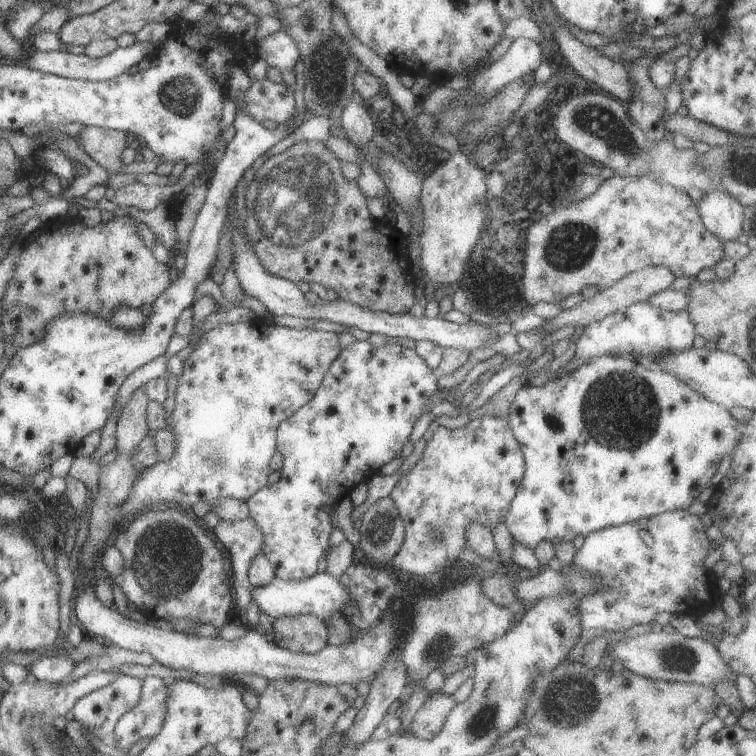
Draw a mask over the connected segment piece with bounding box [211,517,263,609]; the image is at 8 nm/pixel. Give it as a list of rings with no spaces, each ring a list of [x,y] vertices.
[[[249,517],[237,522],[219,521],[211,530],[217,543],[222,544],[230,556],[235,606],[244,608],[253,588],[247,580],[248,564],[260,552],[263,534]]]

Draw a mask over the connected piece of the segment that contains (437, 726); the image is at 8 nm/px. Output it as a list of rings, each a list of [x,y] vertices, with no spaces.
[[[433,694],[427,697],[419,710],[413,715],[410,730],[413,737],[423,740],[431,740],[431,737],[437,736],[443,728],[443,722],[451,708],[457,702],[451,694]]]

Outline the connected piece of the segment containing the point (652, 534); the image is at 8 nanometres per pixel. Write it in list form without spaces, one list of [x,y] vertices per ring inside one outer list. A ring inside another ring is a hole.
[[[679,509],[662,512],[661,514],[650,516],[649,518],[639,517],[637,520],[619,526],[605,526],[605,528],[599,528],[599,530],[587,534],[583,539],[581,547],[575,550],[572,563],[575,564],[579,570],[583,570],[583,572],[591,572],[591,576],[595,576],[595,580],[599,580],[599,588],[595,588],[595,592],[591,592],[591,594],[580,598],[579,606],[577,606],[580,616],[579,628],[581,628],[581,630],[605,630],[610,635],[618,636],[627,630],[627,628],[631,628],[631,626],[650,624],[657,613],[670,612],[671,614],[687,614],[687,616],[692,618],[702,615],[704,613],[702,611],[704,606],[709,608],[709,604],[711,604],[711,602],[716,599],[716,595],[718,595],[714,586],[714,581],[717,580],[718,569],[707,568],[706,565],[703,564],[706,555],[712,551],[712,542],[707,539],[705,529],[706,527],[700,522],[700,517],[690,514],[687,509]]]

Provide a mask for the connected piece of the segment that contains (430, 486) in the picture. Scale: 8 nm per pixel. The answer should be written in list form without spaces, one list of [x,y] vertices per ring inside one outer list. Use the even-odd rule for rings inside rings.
[[[481,416],[470,420],[463,428],[454,430],[439,425],[426,442],[419,460],[407,474],[402,474],[388,494],[399,512],[405,536],[395,556],[390,558],[388,570],[395,575],[403,572],[411,576],[447,576],[454,570],[456,558],[466,546],[465,526],[477,522],[491,530],[497,522],[505,523],[507,508],[515,496],[523,473],[523,453],[509,428],[507,418]]]

